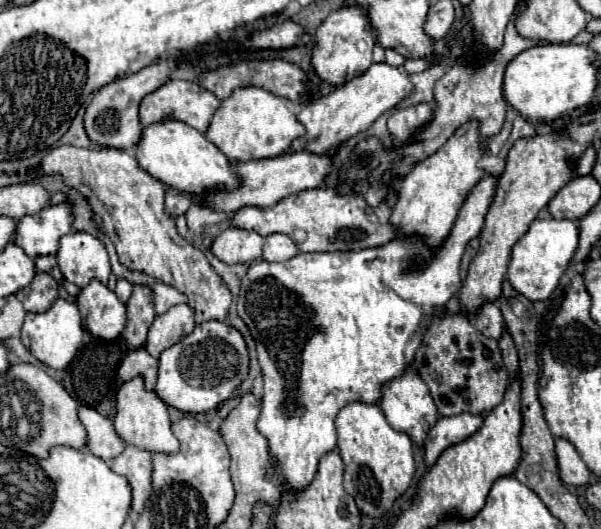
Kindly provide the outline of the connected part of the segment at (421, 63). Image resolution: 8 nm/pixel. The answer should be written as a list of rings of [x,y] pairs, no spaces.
[[[411,58],[411,60],[407,60],[405,64],[403,64],[403,70],[405,72],[423,72],[423,70],[427,70],[431,64],[427,62],[427,58]]]

